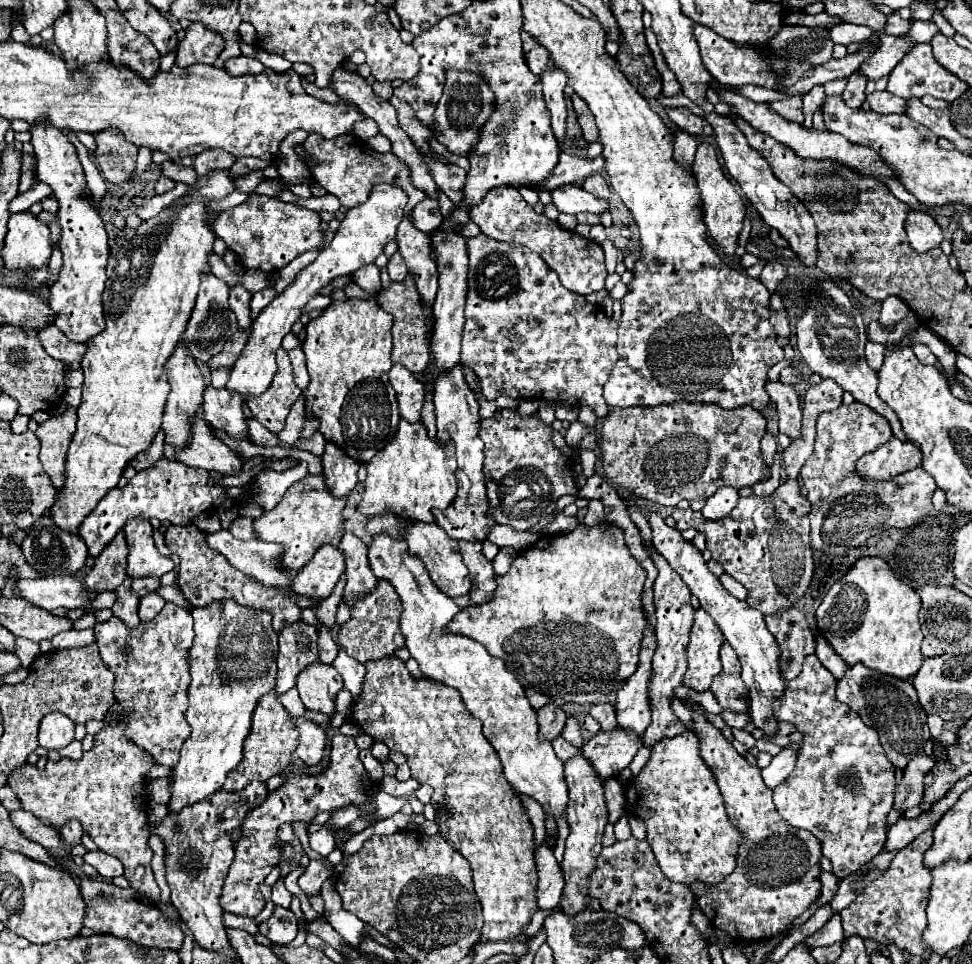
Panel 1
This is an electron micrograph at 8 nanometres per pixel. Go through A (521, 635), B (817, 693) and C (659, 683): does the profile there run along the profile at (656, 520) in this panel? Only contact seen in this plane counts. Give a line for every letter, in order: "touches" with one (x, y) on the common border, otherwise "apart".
A: apart
B: touches (773, 702)
C: touches (672, 569)

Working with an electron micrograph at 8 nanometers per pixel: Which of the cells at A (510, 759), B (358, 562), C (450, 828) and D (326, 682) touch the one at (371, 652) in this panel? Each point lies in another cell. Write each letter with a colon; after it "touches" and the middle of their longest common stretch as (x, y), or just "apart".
A: touches (400, 606)
B: touches (365, 592)
C: touches (378, 658)
D: apart

